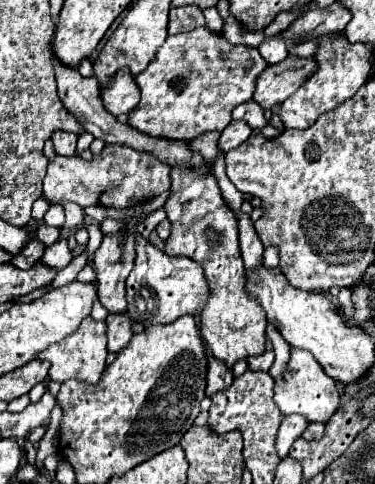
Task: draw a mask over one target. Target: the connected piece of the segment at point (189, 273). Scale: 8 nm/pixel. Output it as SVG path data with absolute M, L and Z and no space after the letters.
M139 240L135 268L127 278L127 312L135 322L151 326L163 322L169 324L183 314L199 316L207 292L209 288L205 282L205 274L197 262L189 258L169 256L153 246L149 240Z

